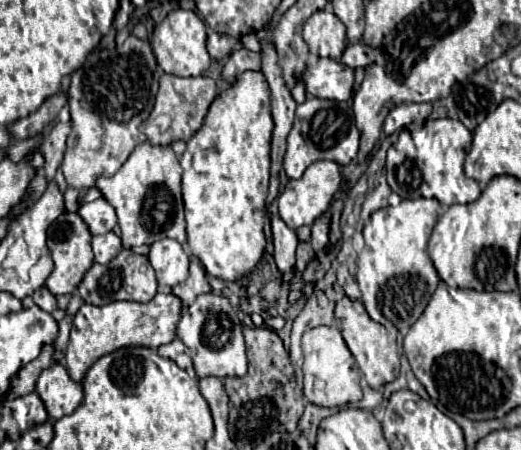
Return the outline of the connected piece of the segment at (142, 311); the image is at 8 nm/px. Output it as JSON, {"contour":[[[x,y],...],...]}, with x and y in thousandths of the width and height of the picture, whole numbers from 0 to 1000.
{"contour":[[[299,651],[284,673],[257,669],[215,669],[207,678],[184,682],[161,673],[142,700],[142,722],[134,736],[134,758],[127,771],[127,820],[142,847],[157,847],[169,816],[196,789],[207,789],[234,771],[288,771],[299,776],[326,762],[338,749],[338,722],[345,709],[345,669],[330,651]]]}

